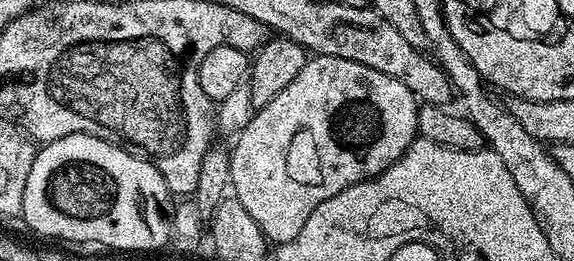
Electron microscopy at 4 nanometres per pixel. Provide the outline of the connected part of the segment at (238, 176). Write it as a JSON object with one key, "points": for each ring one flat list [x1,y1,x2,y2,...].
{"points":[[317,54,309,57,302,72,298,72,298,76,294,76,294,80,290,80,290,84,286,84,286,88,282,88,282,92,278,92,278,96,274,96,274,100,270,100,270,104,259,107,253,113,250,124,246,124,246,128,241,134,235,135,233,142,236,143,230,146,231,193,240,201,242,208,246,208,246,212,250,212,254,224,258,224,258,228,269,243,279,244,294,240,294,236,298,236,298,232,302,232,307,218,310,217,310,212,314,212,314,208,318,208,318,204,330,200,330,196,338,196,338,192,342,192,354,184,364,182,368,178,378,177,383,170,390,168,390,164,394,164,404,155,406,148,410,148,410,144,418,137,416,129,418,128,419,111,418,100,412,95,410,88,406,88,406,84,394,80,394,76,386,76,386,72,374,72,374,68,366,68,366,64,358,64,354,60,342,60,338,56]]}

